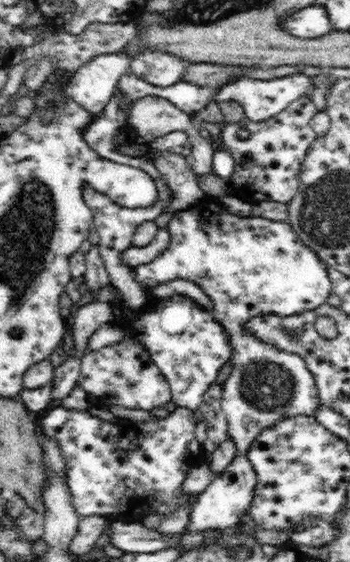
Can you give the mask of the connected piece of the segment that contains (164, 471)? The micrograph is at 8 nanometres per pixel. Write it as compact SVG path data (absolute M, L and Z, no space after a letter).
M57 405L51 406L41 414L40 429L47 434L53 434L63 448L63 459L67 462L65 466L69 474L67 484L73 492L73 505L81 517L99 515L111 522L137 523L149 514L167 517L189 498L195 497L183 490L183 483L191 469L209 461L207 451L194 434L197 422L198 419L193 416L190 409L178 405L168 413L168 416L155 416L154 419L139 422L140 425L151 425L151 427L143 431L143 445L137 443L137 453L129 451L132 443L129 443L129 447L121 447L125 443L123 439L119 439L123 430L116 425L116 422L93 416L87 410L67 411Z

